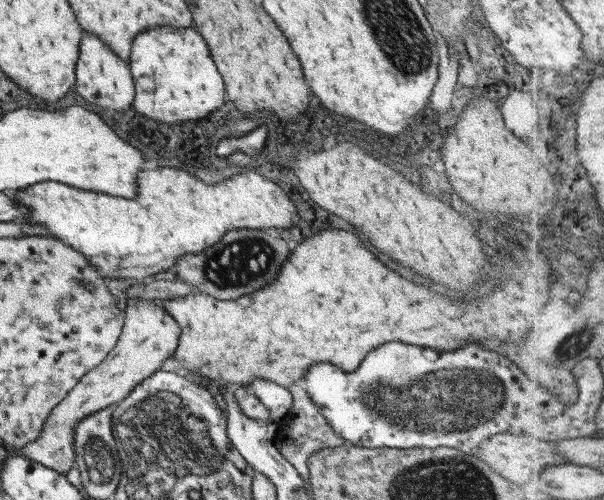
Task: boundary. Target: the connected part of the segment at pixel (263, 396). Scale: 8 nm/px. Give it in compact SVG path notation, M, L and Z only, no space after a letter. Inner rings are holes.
M256 378L249 382L249 390L267 406L271 413L271 421L275 423L281 422L293 406L291 392L270 380Z

